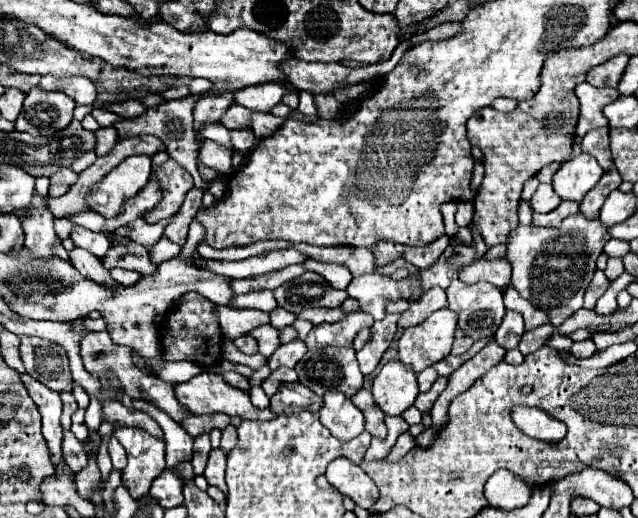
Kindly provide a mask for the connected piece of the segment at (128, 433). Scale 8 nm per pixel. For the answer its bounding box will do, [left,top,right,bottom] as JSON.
[114,426,166,496]

